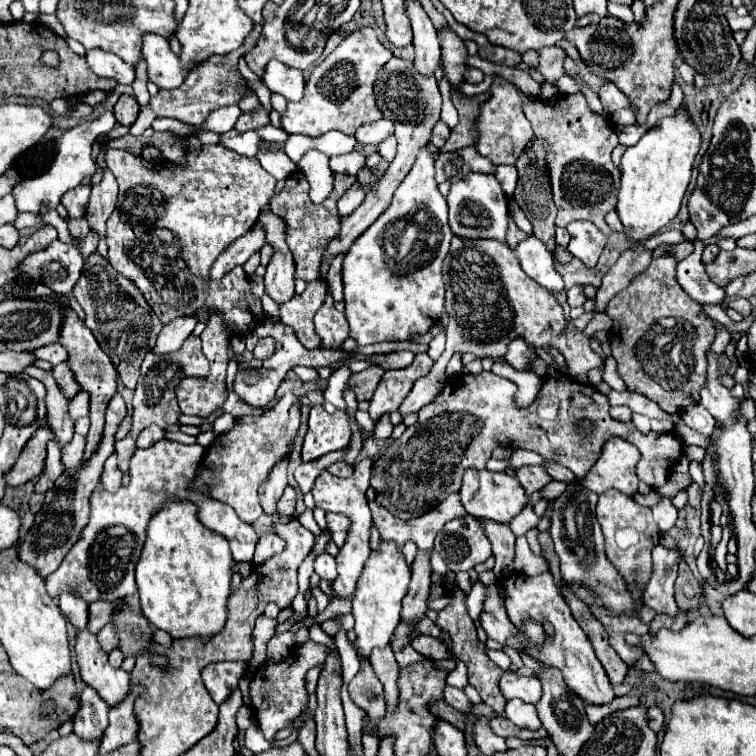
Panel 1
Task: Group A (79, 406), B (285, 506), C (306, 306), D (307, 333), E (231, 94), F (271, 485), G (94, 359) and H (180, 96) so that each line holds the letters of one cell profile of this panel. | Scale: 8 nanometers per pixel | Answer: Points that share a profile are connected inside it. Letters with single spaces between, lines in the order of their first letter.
A
B
C D
E H
F
G

